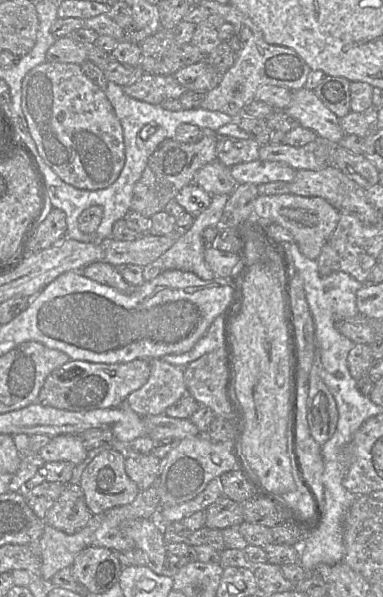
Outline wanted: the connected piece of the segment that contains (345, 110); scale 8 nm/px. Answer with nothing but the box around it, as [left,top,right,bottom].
[314,75,351,118]

